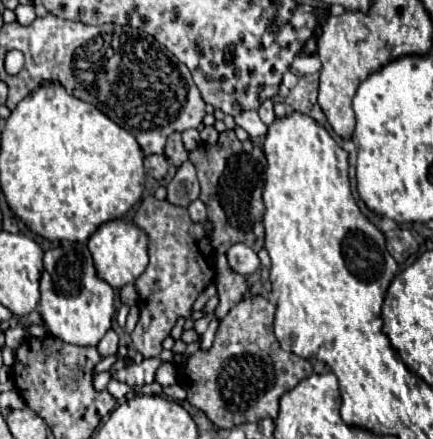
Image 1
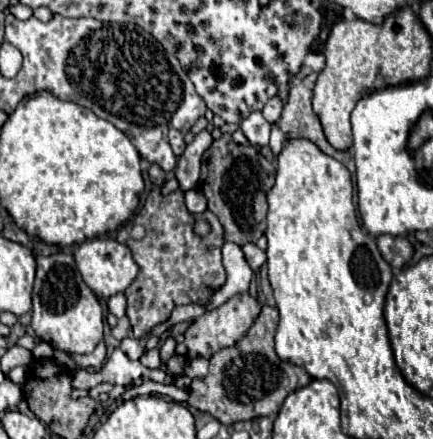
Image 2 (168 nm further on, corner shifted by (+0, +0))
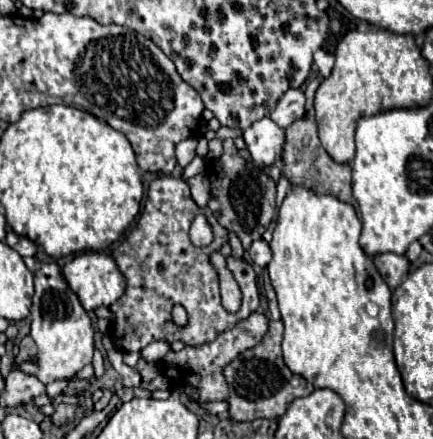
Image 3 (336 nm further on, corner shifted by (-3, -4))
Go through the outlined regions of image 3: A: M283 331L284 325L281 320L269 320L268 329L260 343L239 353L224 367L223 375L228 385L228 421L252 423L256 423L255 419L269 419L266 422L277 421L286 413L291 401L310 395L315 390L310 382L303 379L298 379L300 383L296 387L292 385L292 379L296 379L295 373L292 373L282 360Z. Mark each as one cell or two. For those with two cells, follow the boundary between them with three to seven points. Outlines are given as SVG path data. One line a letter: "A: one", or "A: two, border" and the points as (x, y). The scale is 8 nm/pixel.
A: one

